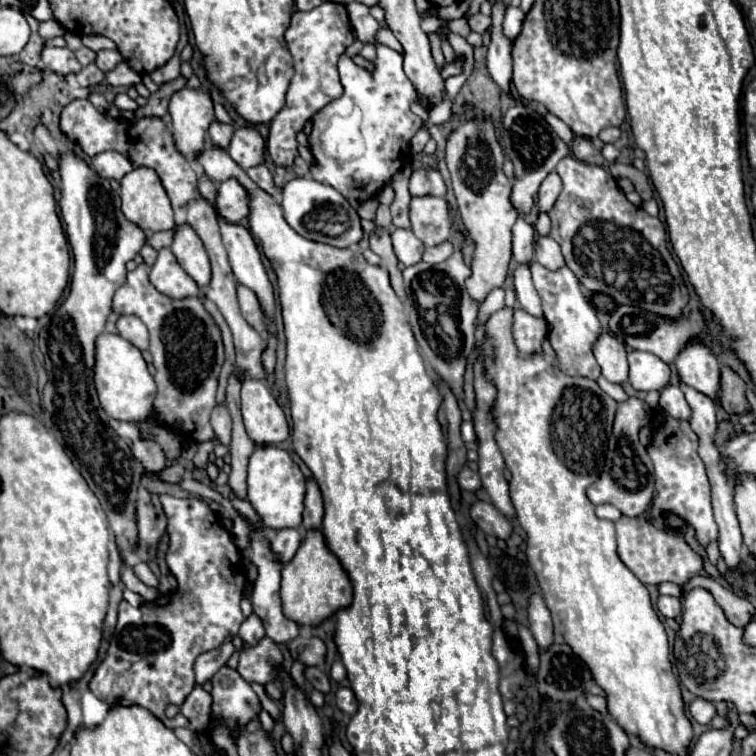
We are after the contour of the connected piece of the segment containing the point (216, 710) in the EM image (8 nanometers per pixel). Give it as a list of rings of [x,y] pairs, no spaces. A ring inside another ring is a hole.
[[[222,666],[212,676],[212,684],[212,714],[226,718],[232,730],[258,716],[260,700],[250,684],[234,668]]]

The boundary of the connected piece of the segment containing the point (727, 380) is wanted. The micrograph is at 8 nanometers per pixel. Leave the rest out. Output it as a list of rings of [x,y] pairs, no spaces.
[[[722,366],[720,372],[720,392],[718,392],[718,402],[722,404],[722,408],[728,414],[744,414],[748,412],[748,402],[744,396],[746,384],[744,380],[730,368],[730,366]]]

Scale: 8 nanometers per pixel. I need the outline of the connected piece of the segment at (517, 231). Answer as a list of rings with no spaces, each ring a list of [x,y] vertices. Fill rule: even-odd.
[[[518,218],[512,228],[512,254],[514,254],[514,260],[520,264],[528,264],[532,260],[534,228],[524,218]]]

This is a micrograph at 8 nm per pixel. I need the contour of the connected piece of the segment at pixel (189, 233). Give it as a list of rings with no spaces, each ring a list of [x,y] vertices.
[[[188,222],[176,226],[170,250],[176,256],[178,264],[196,280],[200,288],[204,288],[210,280],[208,254],[204,252],[204,244],[198,238],[196,230]]]

